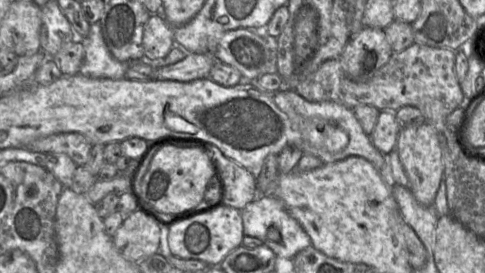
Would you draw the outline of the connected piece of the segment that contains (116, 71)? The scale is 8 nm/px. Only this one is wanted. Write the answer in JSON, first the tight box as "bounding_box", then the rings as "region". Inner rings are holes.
{"bounding_box":[79,22,132,79],"region":[[[99,22],[90,26],[89,34],[81,41],[85,56],[79,73],[96,79],[122,79],[132,66],[130,61],[118,61],[108,50]]]}

